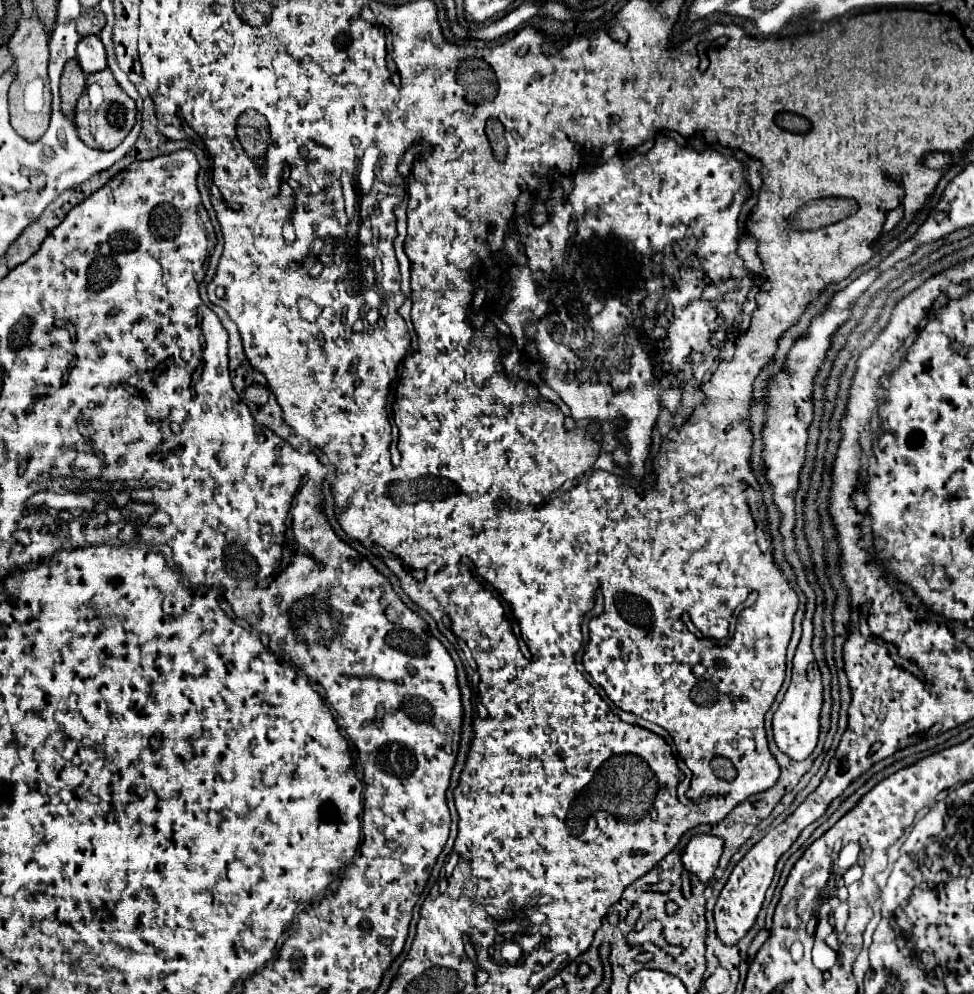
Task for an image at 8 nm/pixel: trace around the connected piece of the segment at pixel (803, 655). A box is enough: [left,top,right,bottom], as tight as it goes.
[772,598,822,760]

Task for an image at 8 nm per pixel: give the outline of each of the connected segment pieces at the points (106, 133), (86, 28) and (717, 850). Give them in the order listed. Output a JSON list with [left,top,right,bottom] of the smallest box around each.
[[76,68,136,150],[76,6,106,36],[682,834,724,882]]

